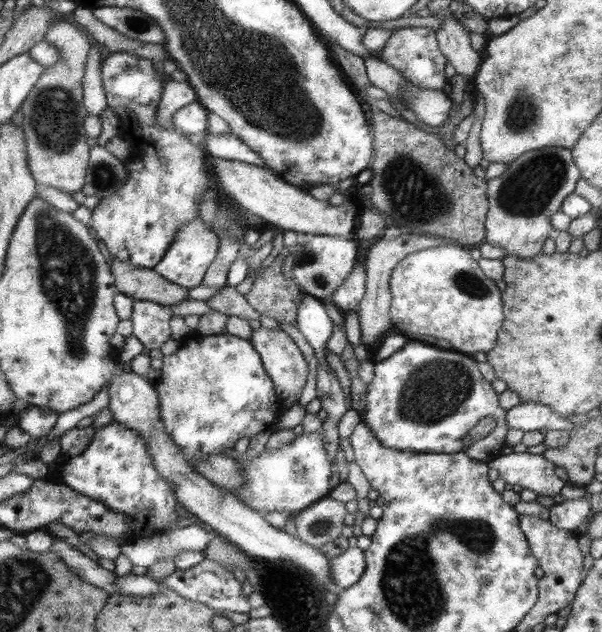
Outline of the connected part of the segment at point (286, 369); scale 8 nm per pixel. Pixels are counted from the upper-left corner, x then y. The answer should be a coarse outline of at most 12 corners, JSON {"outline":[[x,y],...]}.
{"outline":[[260,326],[248,340],[273,390],[297,399],[308,365],[281,329]]}

